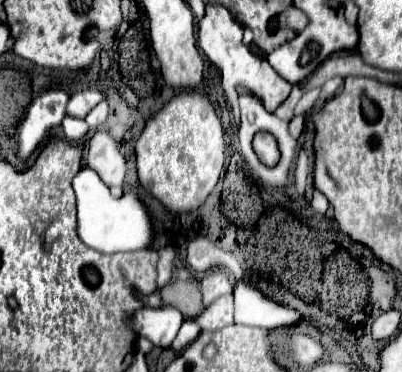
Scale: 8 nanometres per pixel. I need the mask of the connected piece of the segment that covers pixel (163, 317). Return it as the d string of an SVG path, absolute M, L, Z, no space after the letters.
M144 306L136 310L136 314L132 314L132 328L136 330L136 334L160 348L168 348L172 344L182 322L184 322L182 314L172 306L164 308Z

